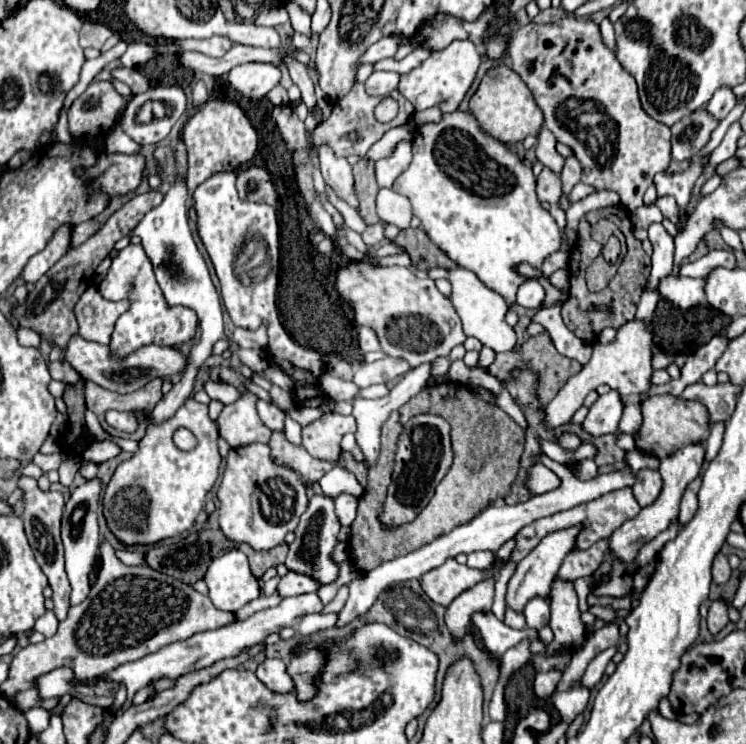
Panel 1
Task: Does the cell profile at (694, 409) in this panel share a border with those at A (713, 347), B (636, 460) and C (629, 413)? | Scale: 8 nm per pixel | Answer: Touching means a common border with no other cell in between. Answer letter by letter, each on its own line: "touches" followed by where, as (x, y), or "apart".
A: touches (665, 393)
B: touches (648, 453)
C: touches (641, 417)

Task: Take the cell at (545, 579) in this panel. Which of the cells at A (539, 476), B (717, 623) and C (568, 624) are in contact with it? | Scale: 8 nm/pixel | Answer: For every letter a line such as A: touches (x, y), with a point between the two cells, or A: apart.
A: apart
B: apart
C: touches (550, 586)

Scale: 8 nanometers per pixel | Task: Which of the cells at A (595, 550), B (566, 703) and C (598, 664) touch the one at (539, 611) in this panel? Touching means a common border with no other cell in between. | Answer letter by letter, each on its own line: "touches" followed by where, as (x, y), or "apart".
A: apart
B: apart
C: apart

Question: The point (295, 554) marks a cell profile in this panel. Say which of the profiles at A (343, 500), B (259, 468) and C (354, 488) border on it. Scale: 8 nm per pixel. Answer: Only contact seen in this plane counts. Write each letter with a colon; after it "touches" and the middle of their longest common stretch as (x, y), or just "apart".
A: touches (336, 513)
B: touches (301, 514)
C: touches (329, 495)

